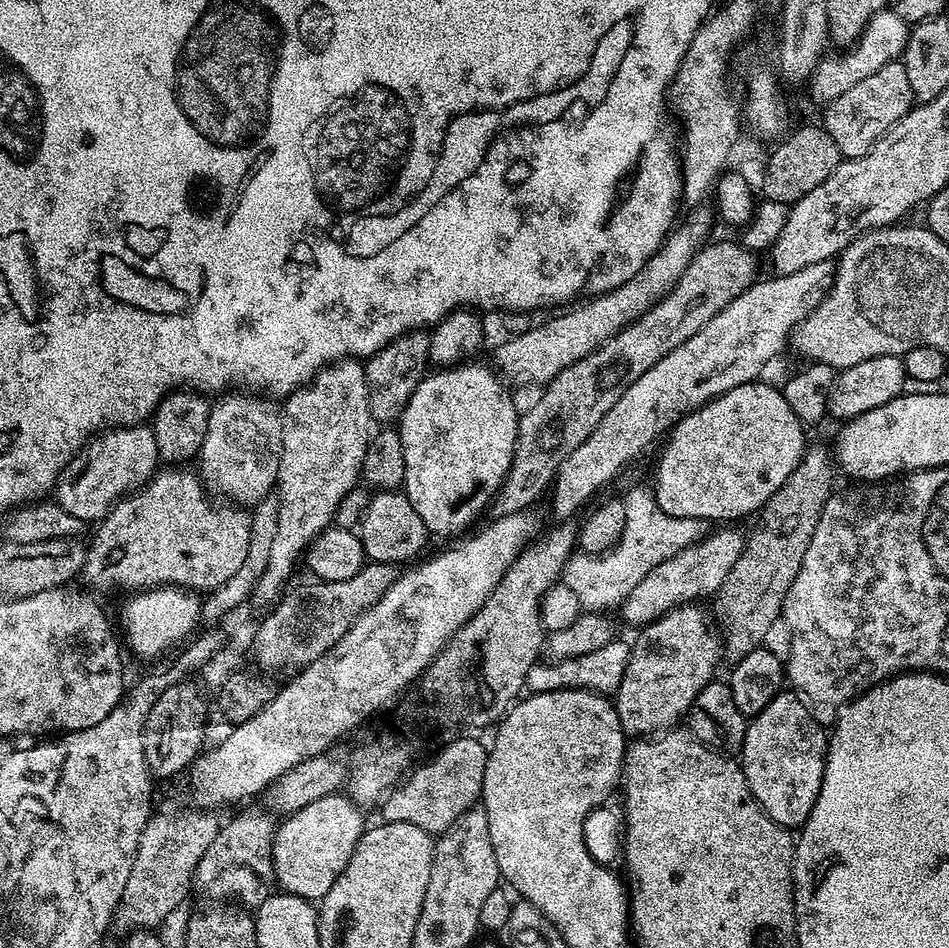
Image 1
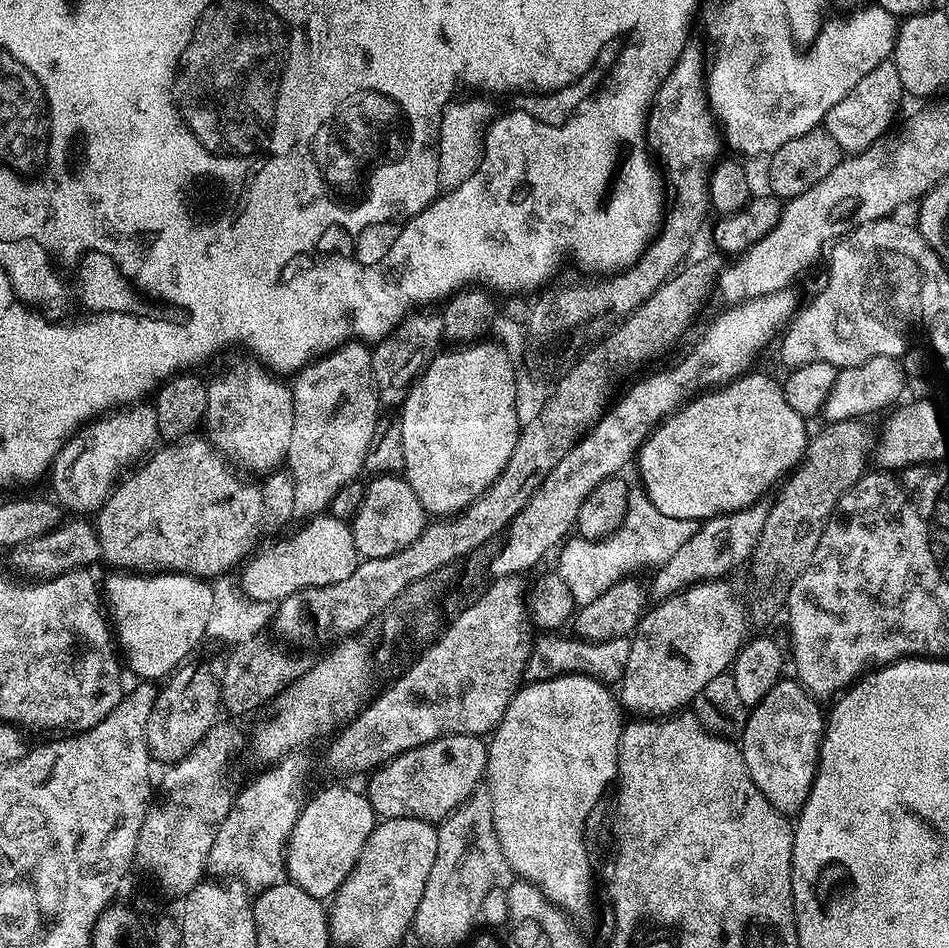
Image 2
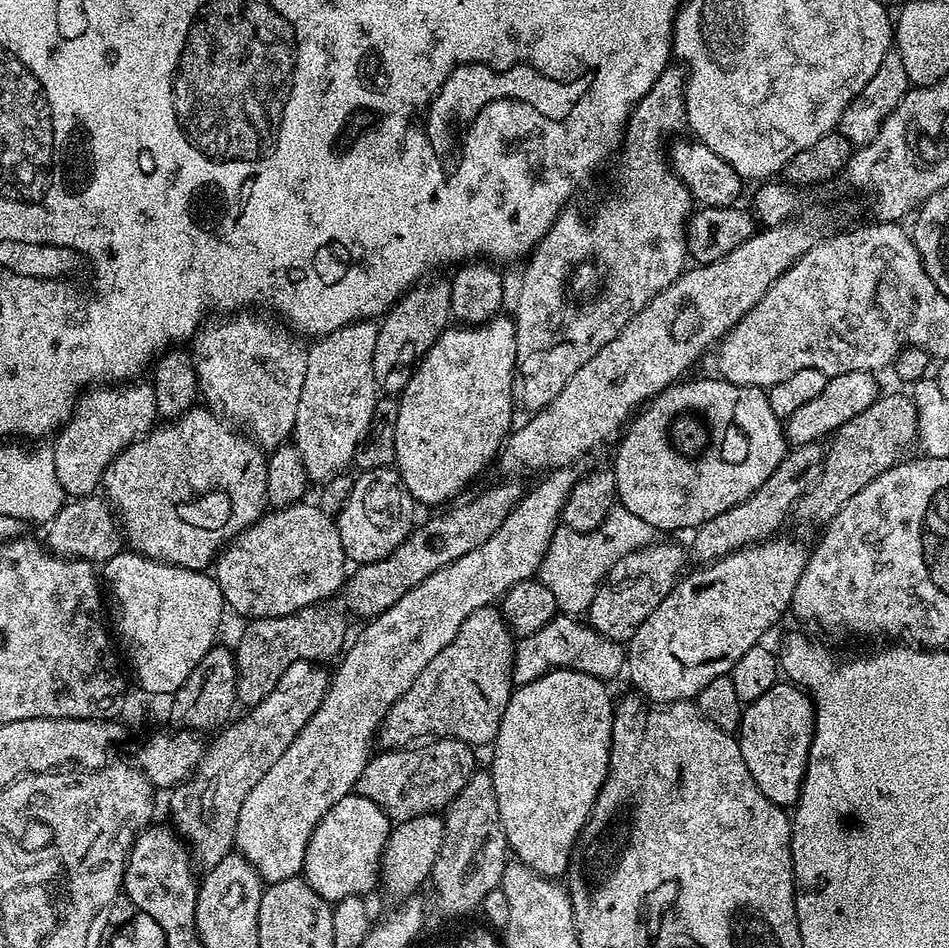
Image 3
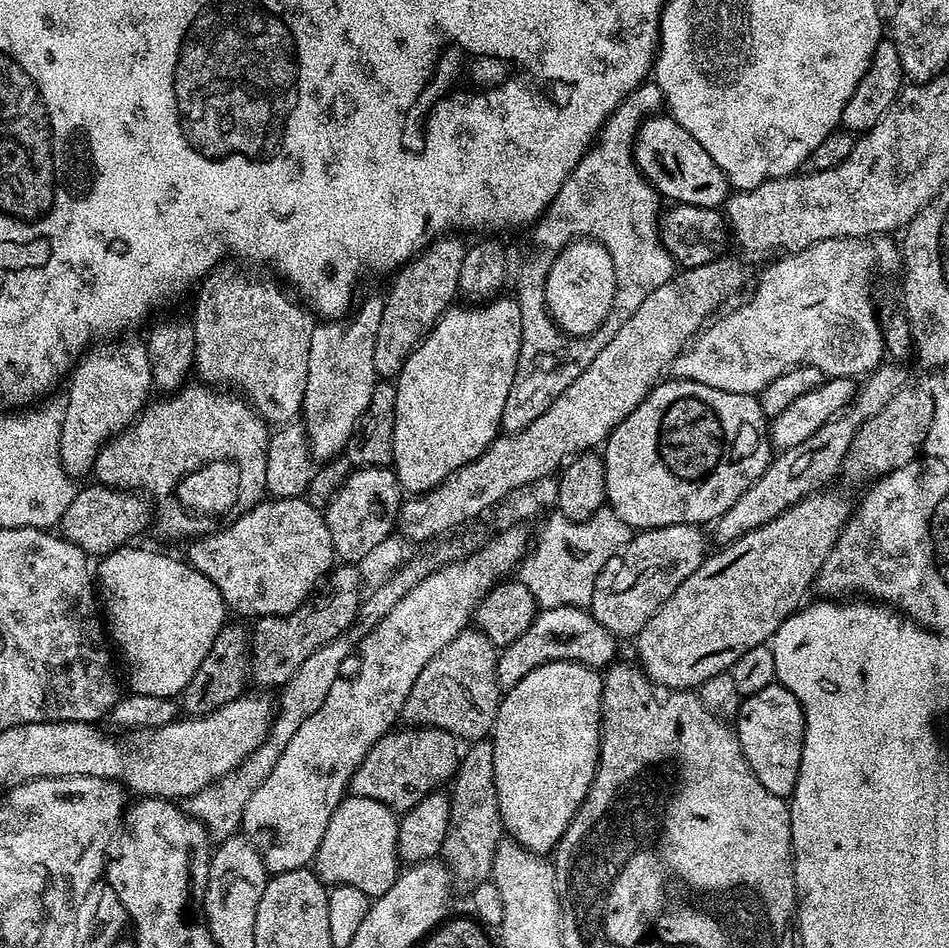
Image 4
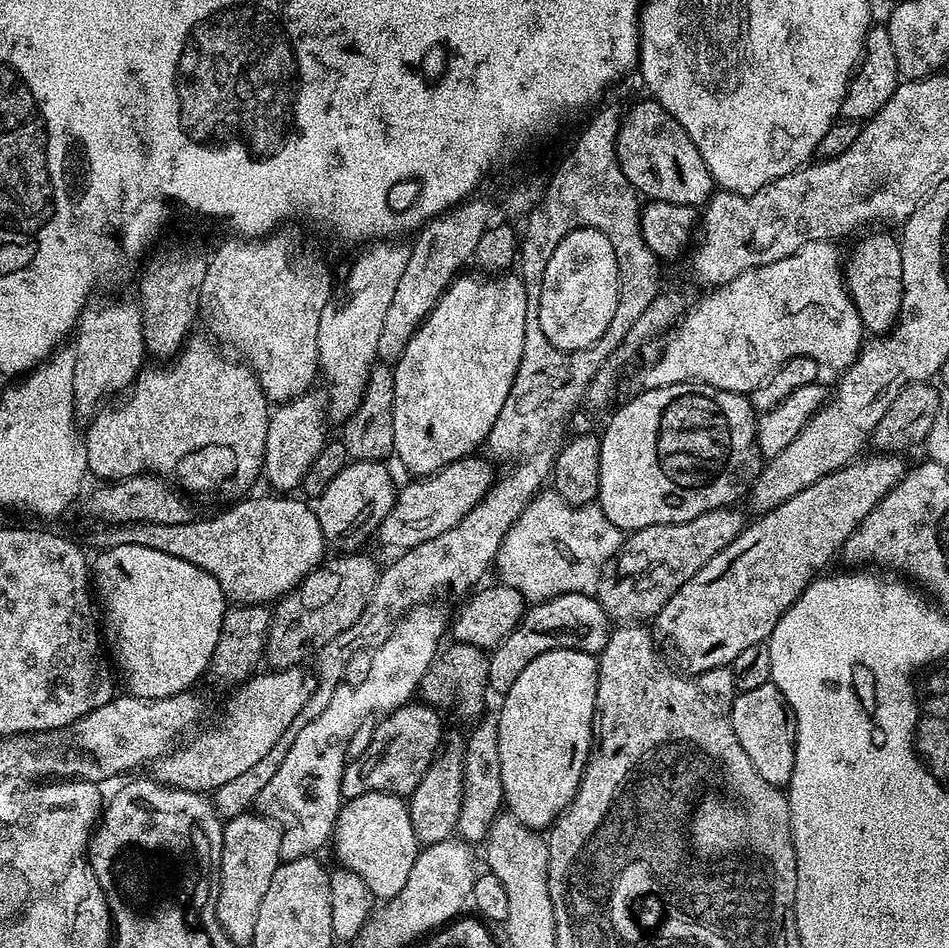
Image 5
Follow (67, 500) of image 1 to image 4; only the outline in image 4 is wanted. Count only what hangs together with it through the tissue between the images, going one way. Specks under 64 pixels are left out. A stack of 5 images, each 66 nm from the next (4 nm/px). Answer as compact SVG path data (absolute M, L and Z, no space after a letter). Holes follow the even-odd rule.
M132 334L97 343L89 347L83 359L73 367L67 384L68 400L63 401L65 418L61 430L61 464L69 476L79 478L95 469L102 446L139 420L140 413L149 403L154 385L148 345L143 339L135 340Z

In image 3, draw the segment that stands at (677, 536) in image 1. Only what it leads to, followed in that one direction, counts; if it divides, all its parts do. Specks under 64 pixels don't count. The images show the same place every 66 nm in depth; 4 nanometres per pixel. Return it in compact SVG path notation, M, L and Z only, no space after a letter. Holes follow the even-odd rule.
M619 506L612 507L608 517L593 532L576 533L563 526L558 527L541 560L538 579L553 594L556 607L561 613L587 613L590 602L594 602L594 594L604 583L608 571L620 563L620 559L626 554L647 548L657 536L657 529L638 518L638 514L630 514L630 510Z

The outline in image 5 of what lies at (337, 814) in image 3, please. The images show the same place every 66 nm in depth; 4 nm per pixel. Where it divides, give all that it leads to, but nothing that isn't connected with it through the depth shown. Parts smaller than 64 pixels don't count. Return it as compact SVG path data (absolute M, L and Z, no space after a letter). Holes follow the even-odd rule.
M371 792L353 800L344 800L330 839L330 848L340 859L337 860L339 867L358 874L380 902L393 900L398 890L406 886L406 878L410 878L410 869L414 867L421 847L410 822L407 803L389 792Z

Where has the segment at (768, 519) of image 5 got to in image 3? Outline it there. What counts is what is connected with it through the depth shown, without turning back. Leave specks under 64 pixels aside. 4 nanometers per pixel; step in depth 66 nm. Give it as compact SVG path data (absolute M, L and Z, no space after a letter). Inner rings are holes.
M777 534L761 543L749 544L747 548L740 548L711 564L697 567L697 572L681 575L650 618L638 626L626 644L626 676L632 679L637 688L633 689L645 701L659 706L676 700L691 701L699 696L714 678L729 675L734 662L738 662L746 650L761 643L772 624L778 623L780 615L789 611L794 586L798 586L798 578L802 578L802 570L808 565L810 548L802 541L784 535Z

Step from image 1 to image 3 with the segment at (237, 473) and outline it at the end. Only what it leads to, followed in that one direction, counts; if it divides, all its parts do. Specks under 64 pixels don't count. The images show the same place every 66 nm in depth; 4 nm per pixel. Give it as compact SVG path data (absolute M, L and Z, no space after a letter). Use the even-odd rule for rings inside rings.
M244 310L227 318L213 319L216 320L213 324L205 323L192 337L190 351L196 371L196 386L208 411L243 430L261 448L271 450L285 443L294 430L298 398L302 398L302 378L306 374L306 348L287 327L279 328L256 315L260 314Z

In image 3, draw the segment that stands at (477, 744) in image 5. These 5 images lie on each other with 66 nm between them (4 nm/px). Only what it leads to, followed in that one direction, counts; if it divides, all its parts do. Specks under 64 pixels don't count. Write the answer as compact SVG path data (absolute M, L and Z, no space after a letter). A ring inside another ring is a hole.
M477 770L472 777L458 790L458 794L449 802L442 812L444 818L444 837L440 853L432 867L430 885L436 891L436 904L448 916L464 916L467 912L476 912L480 903L490 894L490 890L499 888L500 878L504 873L506 853L509 851L508 843L502 830L502 822L498 814L498 798L494 794L492 773L488 770Z

